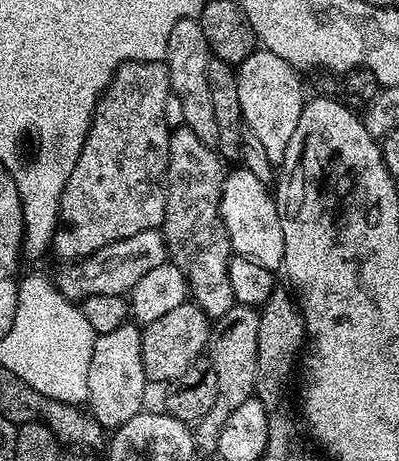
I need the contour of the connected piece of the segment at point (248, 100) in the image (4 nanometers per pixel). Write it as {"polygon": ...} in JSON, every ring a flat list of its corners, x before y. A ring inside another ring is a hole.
{"polygon":[[263,49,250,52,236,71,238,102,243,122,247,130,252,131,258,141,262,141,266,157,270,157,274,165,283,160,290,145,290,137,294,137,294,129,298,129,298,117,302,117,306,94,304,95,304,87,300,84,300,75,301,72,282,61,282,57]]}

